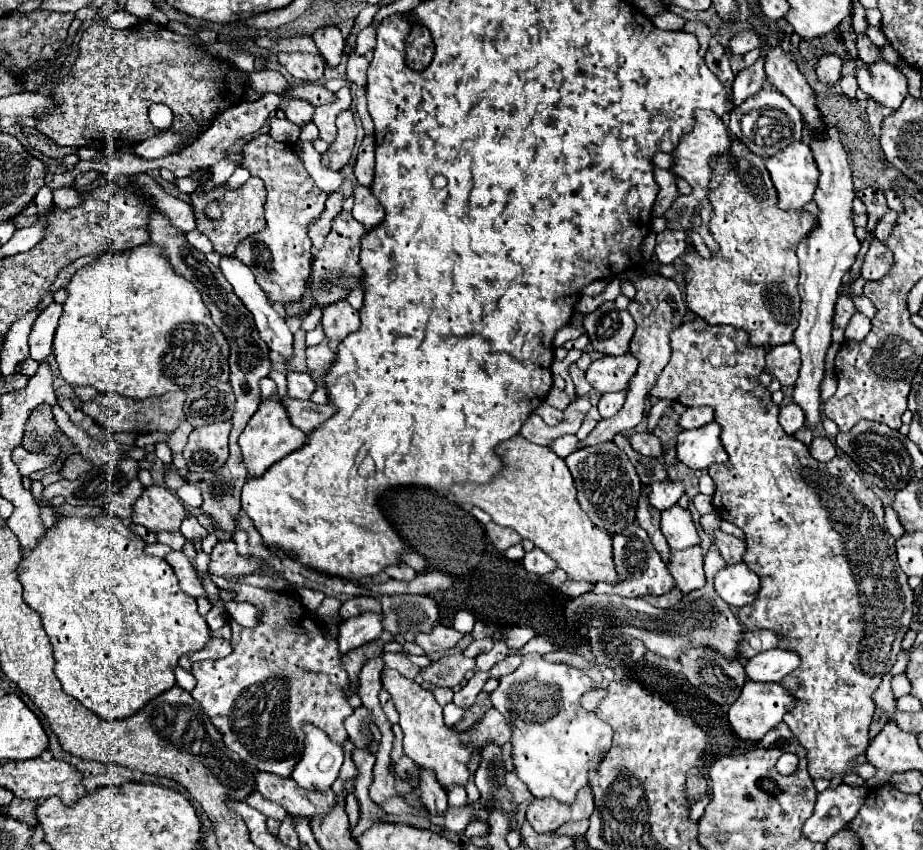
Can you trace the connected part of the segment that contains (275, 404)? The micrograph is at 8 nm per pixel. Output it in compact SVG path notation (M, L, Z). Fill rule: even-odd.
M279 394L263 398L257 412L251 416L247 428L239 436L239 446L245 454L247 472L251 476L261 476L271 464L275 464L277 460L281 460L283 456L291 454L291 452L299 450L305 442L307 442L307 434L291 424L291 420L287 416L287 410L283 406L283 398Z

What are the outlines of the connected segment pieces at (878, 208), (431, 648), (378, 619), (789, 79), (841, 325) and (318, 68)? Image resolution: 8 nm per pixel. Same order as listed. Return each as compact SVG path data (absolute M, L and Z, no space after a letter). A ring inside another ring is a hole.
M865 188L865 190L857 190L857 198L863 200L863 204L867 206L867 214L869 214L869 224L867 224L867 230L869 230L869 236L867 240L863 242L863 248L861 248L861 256L865 256L865 250L869 246L869 240L871 240L871 232L875 230L875 224L879 222L879 218L889 212L887 208L887 202L885 202L885 196L881 190L877 188Z
M435 624L431 628L431 632L417 634L415 642L425 650L425 654L433 654L433 652L441 652L441 650L453 648L461 638L463 636L457 630L441 626L441 624Z
M363 612L361 616L347 618L339 624L339 652L349 652L351 648L363 646L369 640L377 640L383 632L383 614Z
M781 46L771 48L765 58L765 72L767 82L777 88L781 94L785 94L793 106L803 116L803 124L807 124L813 132L823 136L823 120L819 118L821 112L815 106L815 94L803 74L799 72L797 64L793 62L793 54L783 54Z
M841 294L837 298L837 304L835 304L835 314L833 314L833 336L831 340L835 344L841 344L845 340L845 326L851 318L851 314L855 312L855 306L853 306L853 300L847 296L847 294Z
M281 52L279 64L287 68L287 72L303 82L319 82L325 72L325 60L319 54L285 54Z

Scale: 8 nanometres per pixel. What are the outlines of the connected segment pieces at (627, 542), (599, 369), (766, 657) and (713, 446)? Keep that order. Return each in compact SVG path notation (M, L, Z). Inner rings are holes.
M631 524L631 528L623 530L619 536L613 538L613 560L619 560L619 584L597 582L593 592L597 594L617 594L623 598L641 598L645 594L663 596L667 590L675 586L667 566L663 564L659 552L655 552L647 532L639 528L639 524Z
M621 354L621 356L603 356L587 368L587 382L599 390L605 392L621 392L627 390L631 376L637 372L637 360L633 354Z
M767 650L745 662L745 674L755 682L781 682L783 676L791 674L799 666L799 656L787 650Z
M709 422L695 430L683 430L677 436L677 458L693 470L703 470L715 462L725 462L727 452L723 450L719 432L721 428L717 422Z

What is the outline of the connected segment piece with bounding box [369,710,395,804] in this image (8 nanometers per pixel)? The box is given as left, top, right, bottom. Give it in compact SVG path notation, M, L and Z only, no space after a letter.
M377 710L377 728L381 732L381 744L379 744L379 752L377 752L377 764L373 768L373 784L369 788L369 796L373 802L381 804L383 800L391 798L395 794L395 788L393 788L393 776L387 772L387 766L391 762L389 754L391 754L391 748L393 748L393 732L391 732L391 724L387 722L385 714L381 710Z

